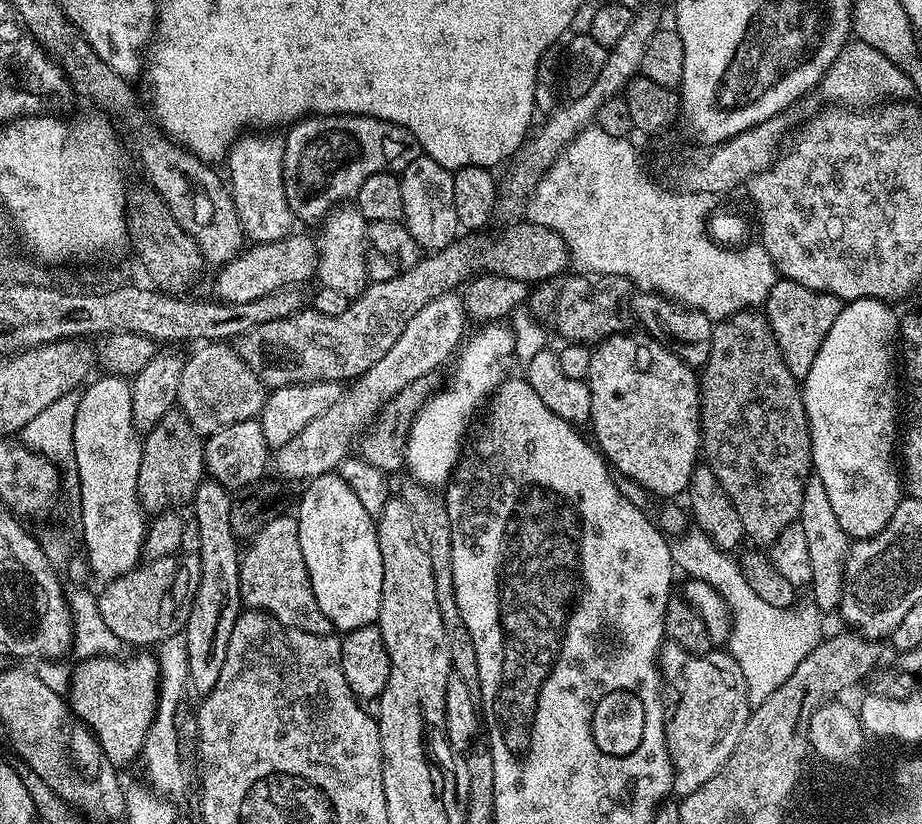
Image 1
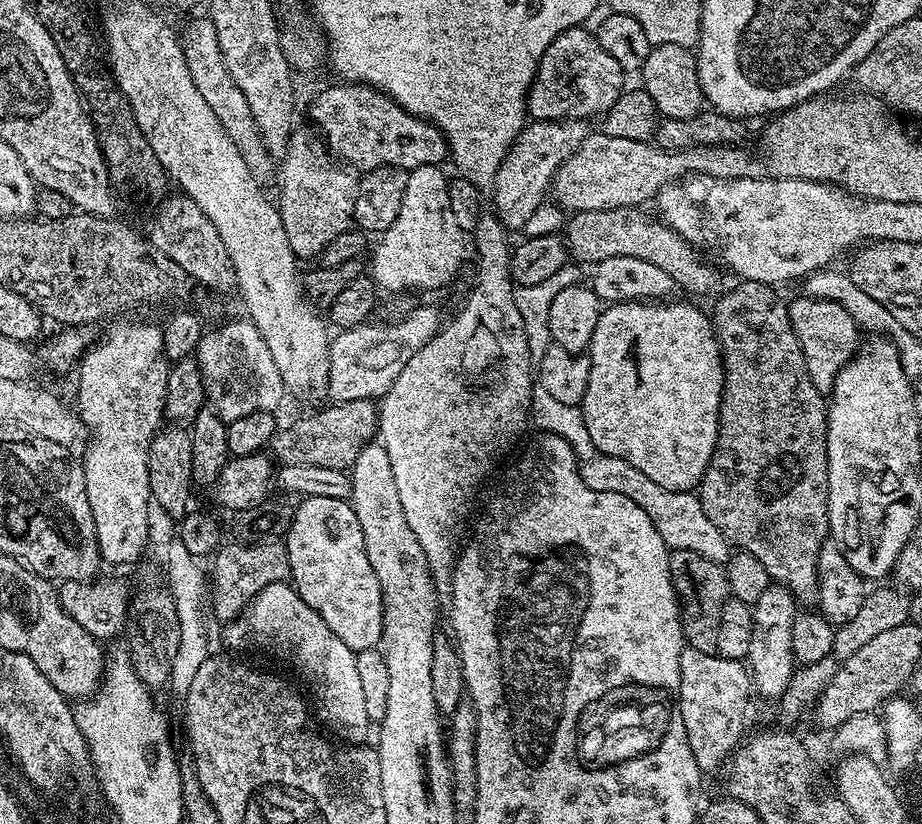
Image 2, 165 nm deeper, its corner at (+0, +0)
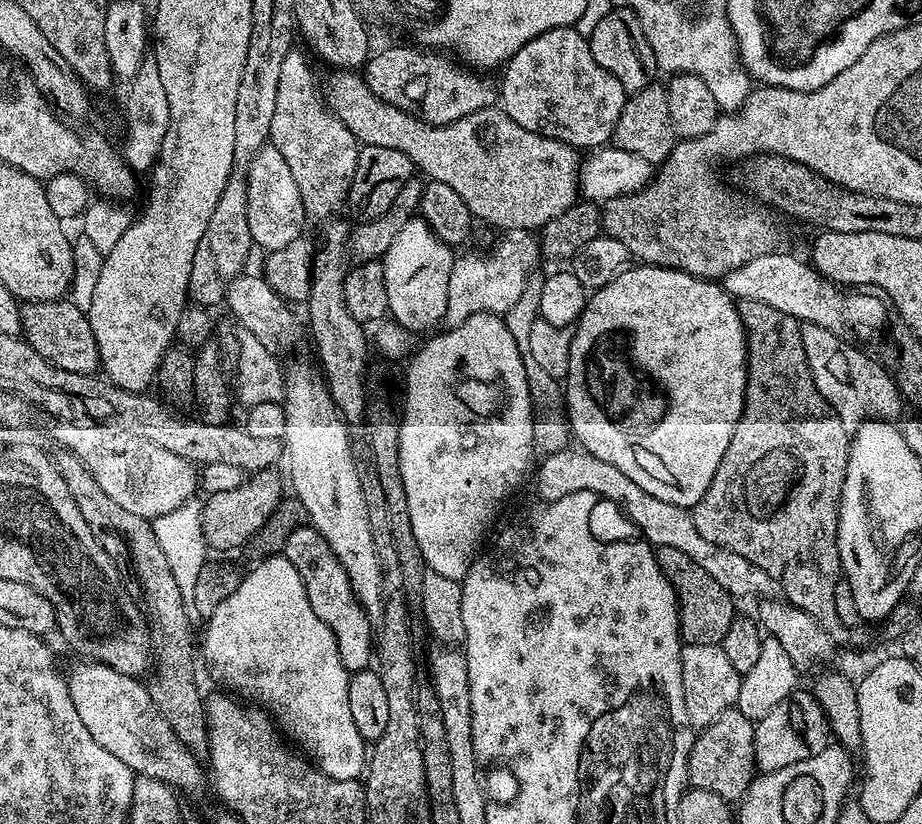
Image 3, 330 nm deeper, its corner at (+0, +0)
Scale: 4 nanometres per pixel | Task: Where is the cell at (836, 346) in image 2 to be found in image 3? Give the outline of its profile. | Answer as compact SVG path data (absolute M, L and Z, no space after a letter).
M801 324L800 333L802 334L802 346L806 350L806 362L810 362L810 370L814 378L814 386L826 398L828 405L836 411L838 418L849 426L859 426L866 420L879 418L882 420L895 421L896 415L900 412L902 397L899 388L896 387L893 375L884 368L879 368L870 357L864 352L859 352L855 343L847 339L835 336L830 330L826 330L817 324Z

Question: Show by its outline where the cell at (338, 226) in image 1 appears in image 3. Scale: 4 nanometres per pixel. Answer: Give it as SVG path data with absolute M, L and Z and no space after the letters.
M291 50L283 59L278 102L275 103L269 134L271 147L286 158L286 166L290 166L290 174L294 174L294 182L298 182L305 217L309 221L331 221L335 217L332 215L345 207L361 145L354 134L342 126L340 119L328 111L318 80L316 84L311 66L298 50Z

